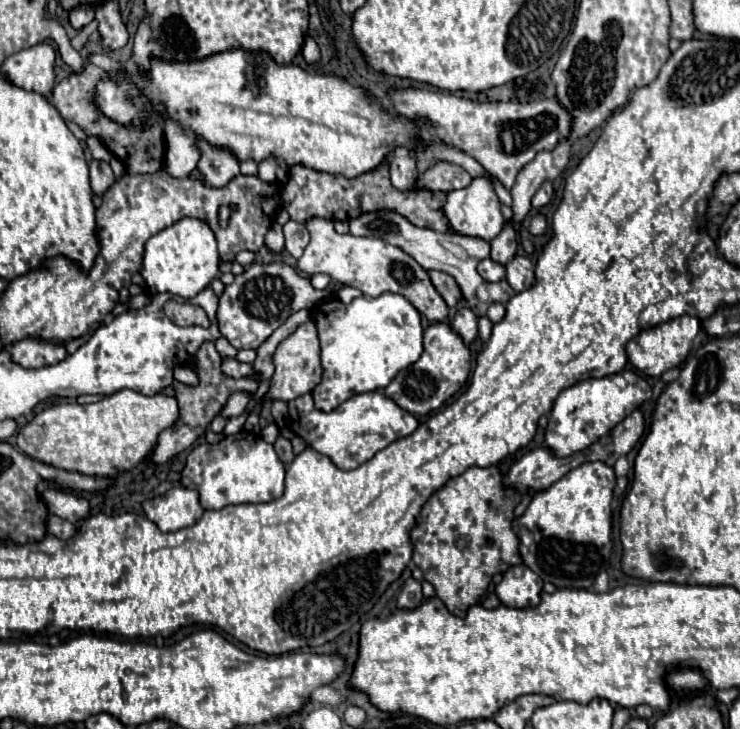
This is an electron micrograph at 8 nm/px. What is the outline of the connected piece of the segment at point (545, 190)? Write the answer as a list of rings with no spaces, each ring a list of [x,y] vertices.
[[[544,182],[542,186],[540,186],[540,190],[534,194],[534,198],[532,198],[532,208],[534,210],[540,210],[542,206],[546,206],[548,202],[552,200],[552,184],[550,182]]]

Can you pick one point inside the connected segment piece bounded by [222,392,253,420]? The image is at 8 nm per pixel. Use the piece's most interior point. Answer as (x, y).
(238, 401)

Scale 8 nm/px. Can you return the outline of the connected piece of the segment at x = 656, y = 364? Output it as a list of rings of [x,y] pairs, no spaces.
[[[682,314],[682,316],[676,316],[664,324],[658,324],[658,326],[652,326],[652,328],[646,328],[642,330],[638,336],[634,336],[628,346],[626,346],[626,352],[628,352],[628,360],[640,370],[644,372],[646,376],[662,376],[662,372],[666,372],[668,368],[672,366],[678,366],[686,360],[686,356],[690,354],[692,346],[694,346],[694,340],[700,332],[700,322],[698,318],[694,316],[688,316],[688,314]]]

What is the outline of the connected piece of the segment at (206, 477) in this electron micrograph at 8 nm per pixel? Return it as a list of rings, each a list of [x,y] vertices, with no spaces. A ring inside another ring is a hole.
[[[240,430],[218,444],[202,444],[194,448],[186,460],[182,484],[200,492],[200,504],[204,510],[220,510],[230,504],[260,504],[280,498],[286,488],[284,476],[286,466],[278,458],[274,446],[248,430]]]

